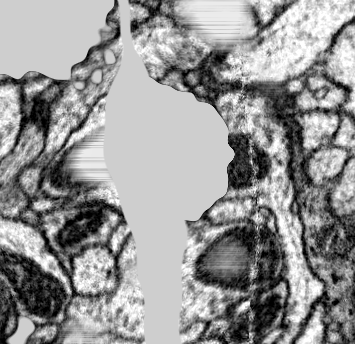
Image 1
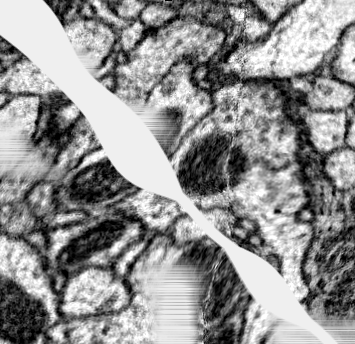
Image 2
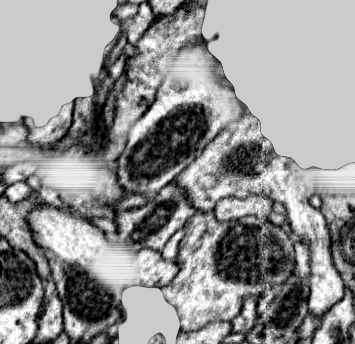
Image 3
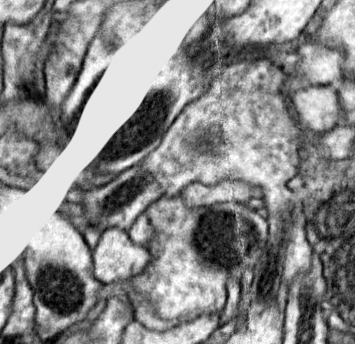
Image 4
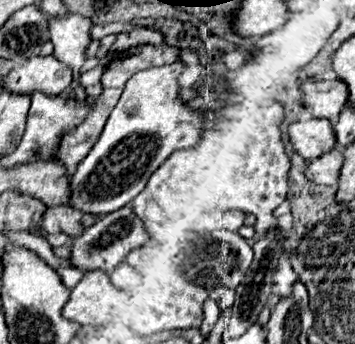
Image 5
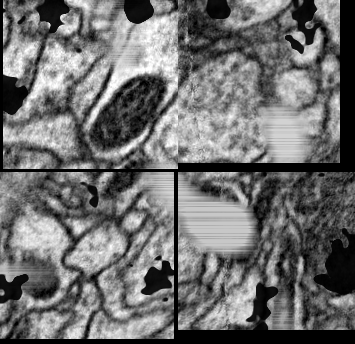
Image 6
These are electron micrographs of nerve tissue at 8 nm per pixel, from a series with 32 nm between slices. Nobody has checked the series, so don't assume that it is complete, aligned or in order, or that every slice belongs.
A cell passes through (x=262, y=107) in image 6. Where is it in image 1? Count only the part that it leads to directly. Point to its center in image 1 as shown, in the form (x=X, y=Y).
(x=251, y=135)

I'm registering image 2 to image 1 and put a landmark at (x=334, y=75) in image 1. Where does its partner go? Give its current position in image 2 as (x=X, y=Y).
(x=338, y=76)

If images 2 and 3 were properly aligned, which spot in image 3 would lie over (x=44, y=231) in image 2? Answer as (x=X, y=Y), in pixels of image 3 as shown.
(x=109, y=216)

